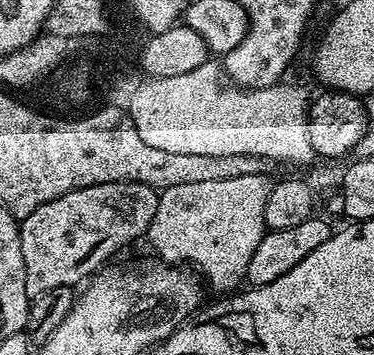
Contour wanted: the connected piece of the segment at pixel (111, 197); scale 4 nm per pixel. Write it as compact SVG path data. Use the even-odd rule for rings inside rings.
M124 181L83 187L79 190L79 195L60 197L40 205L34 213L24 218L21 229L25 282L30 298L51 291L55 287L73 287L76 286L76 281L84 282L90 276L89 268L93 268L93 271L100 270L112 253L119 252L124 245L131 244L136 237L144 238L151 227L151 219L155 219L158 196L158 190L150 185Z

